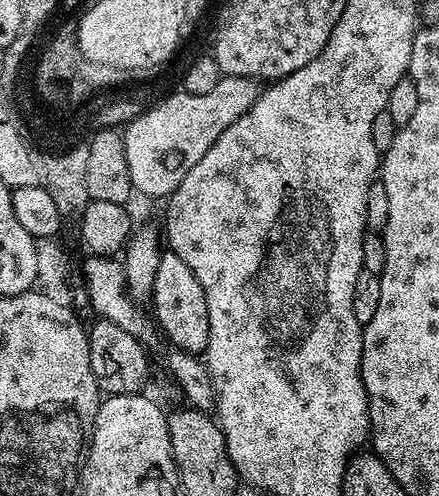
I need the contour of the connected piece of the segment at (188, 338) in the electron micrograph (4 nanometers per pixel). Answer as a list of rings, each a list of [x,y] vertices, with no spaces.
[[[167,250],[157,262],[157,276],[153,278],[153,290],[149,301],[155,307],[153,320],[161,331],[167,335],[172,349],[181,352],[203,354],[209,342],[209,306],[205,306],[205,290],[201,290],[201,282],[193,278],[193,270],[177,258],[177,254]]]

